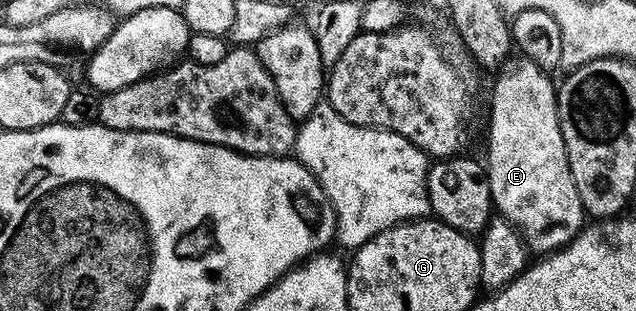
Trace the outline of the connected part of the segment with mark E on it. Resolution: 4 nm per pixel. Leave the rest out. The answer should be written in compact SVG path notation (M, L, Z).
M517 59L505 66L492 88L486 179L495 211L530 242L546 239L571 220L585 219L586 213L568 172L568 154L556 119L557 89L535 59Z

